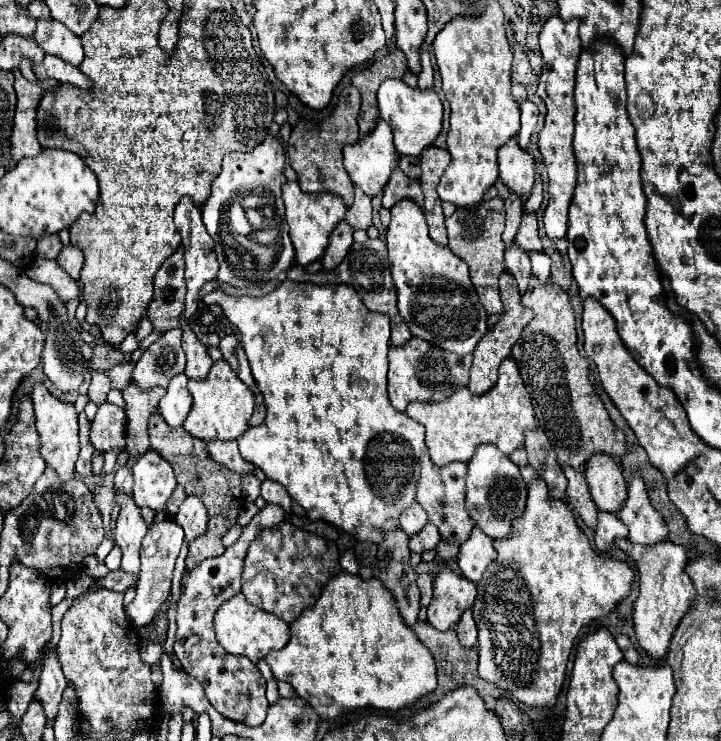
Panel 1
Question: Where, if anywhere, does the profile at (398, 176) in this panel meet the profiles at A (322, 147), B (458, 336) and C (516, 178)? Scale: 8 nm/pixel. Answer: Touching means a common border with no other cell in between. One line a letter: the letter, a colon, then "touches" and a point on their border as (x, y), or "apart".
A: apart
B: touches (409, 199)
C: apart

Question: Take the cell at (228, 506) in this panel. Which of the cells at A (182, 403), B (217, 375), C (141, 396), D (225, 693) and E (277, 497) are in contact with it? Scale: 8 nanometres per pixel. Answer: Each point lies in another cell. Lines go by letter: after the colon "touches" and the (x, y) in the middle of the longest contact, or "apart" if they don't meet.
A: touches (166, 421)
B: touches (191, 434)
C: touches (147, 429)
D: touches (207, 559)
E: apart

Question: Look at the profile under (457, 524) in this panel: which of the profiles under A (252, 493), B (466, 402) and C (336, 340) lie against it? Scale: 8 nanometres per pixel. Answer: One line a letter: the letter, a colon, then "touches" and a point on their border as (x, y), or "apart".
A: apart
B: touches (444, 465)
C: touches (419, 475)

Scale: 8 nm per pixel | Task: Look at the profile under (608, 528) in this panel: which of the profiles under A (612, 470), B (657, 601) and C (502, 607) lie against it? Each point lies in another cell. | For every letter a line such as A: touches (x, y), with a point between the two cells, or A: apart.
A: touches (606, 510)
B: touches (620, 537)
C: touches (596, 549)

